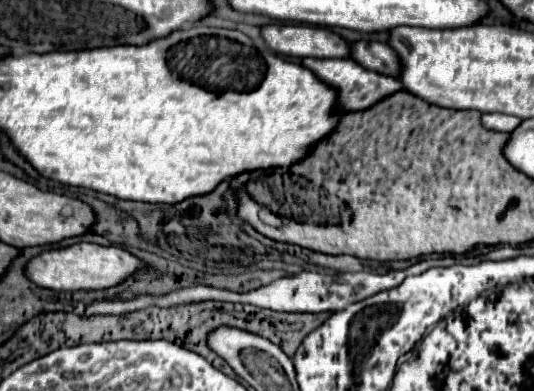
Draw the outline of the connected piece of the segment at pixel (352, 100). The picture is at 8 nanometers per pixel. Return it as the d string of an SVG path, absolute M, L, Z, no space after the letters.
M304 58L302 64L312 70L322 82L338 90L338 104L342 110L366 110L366 106L374 106L378 98L386 98L386 94L394 94L394 90L404 90L398 78L366 70L350 58Z

